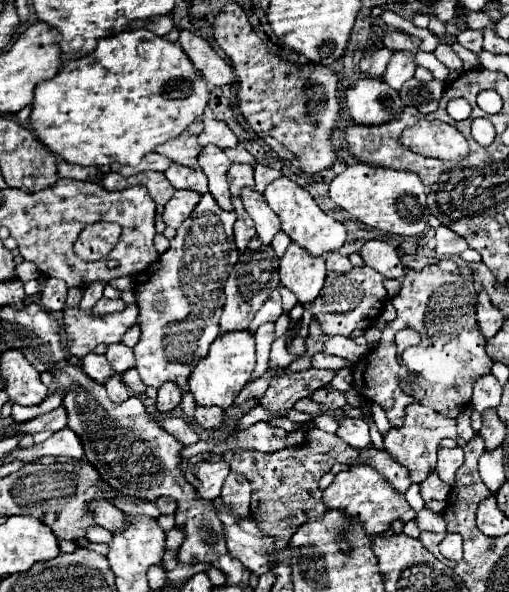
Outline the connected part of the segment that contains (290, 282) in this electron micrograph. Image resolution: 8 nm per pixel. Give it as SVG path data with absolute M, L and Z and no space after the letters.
M291 242L281 258L281 284L289 288L301 304L313 302L325 282L325 258L313 258L301 246Z

